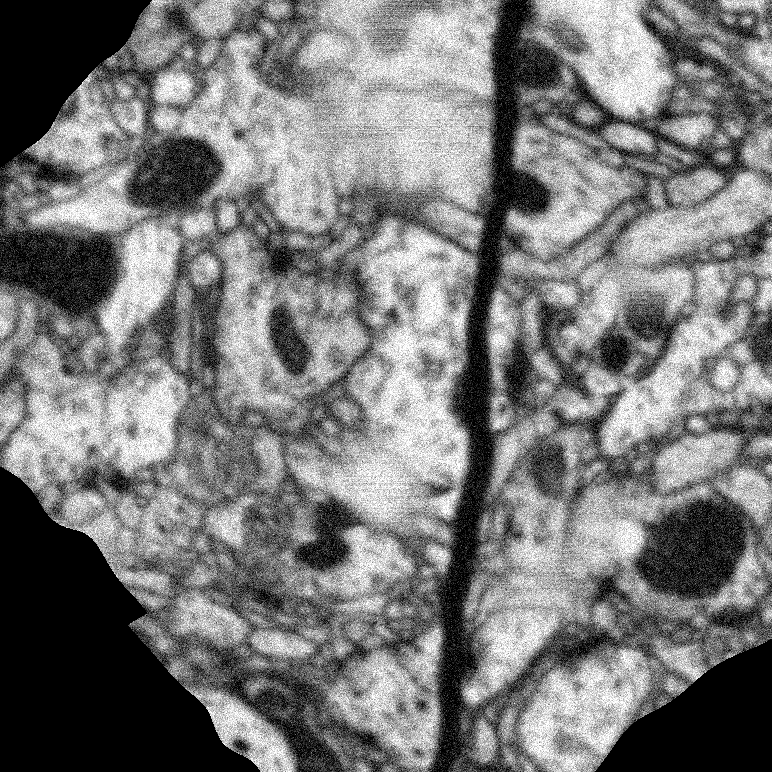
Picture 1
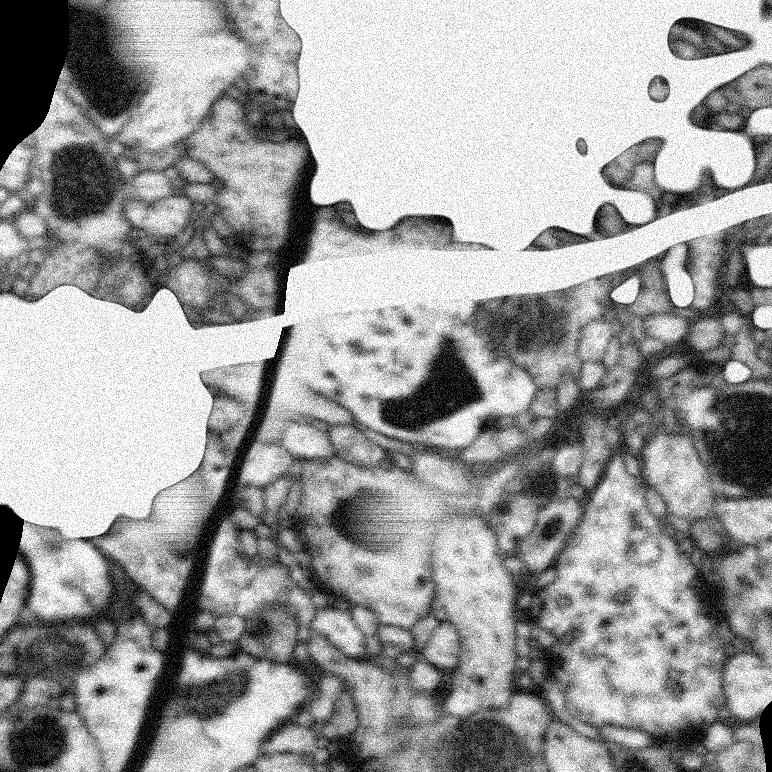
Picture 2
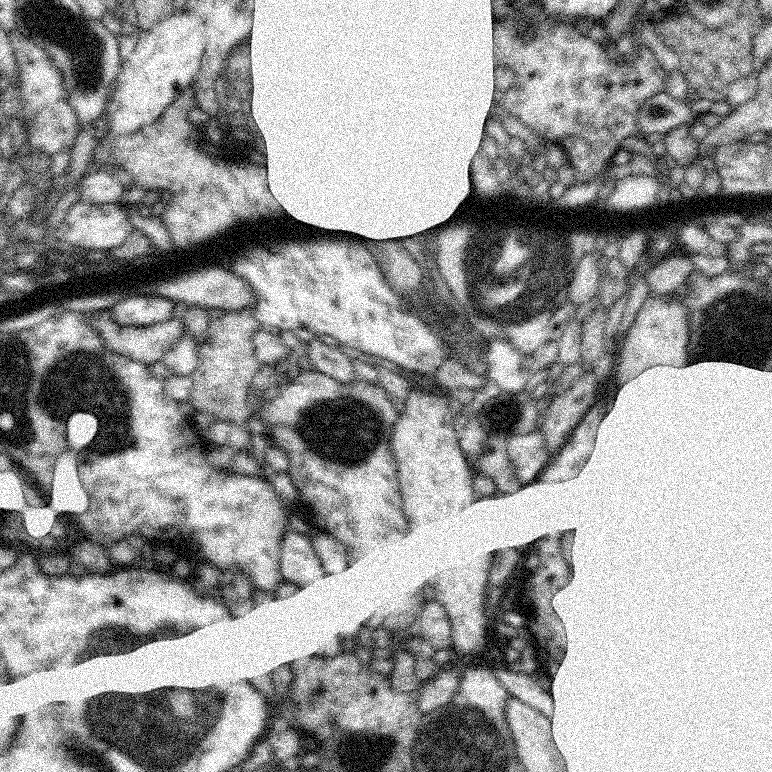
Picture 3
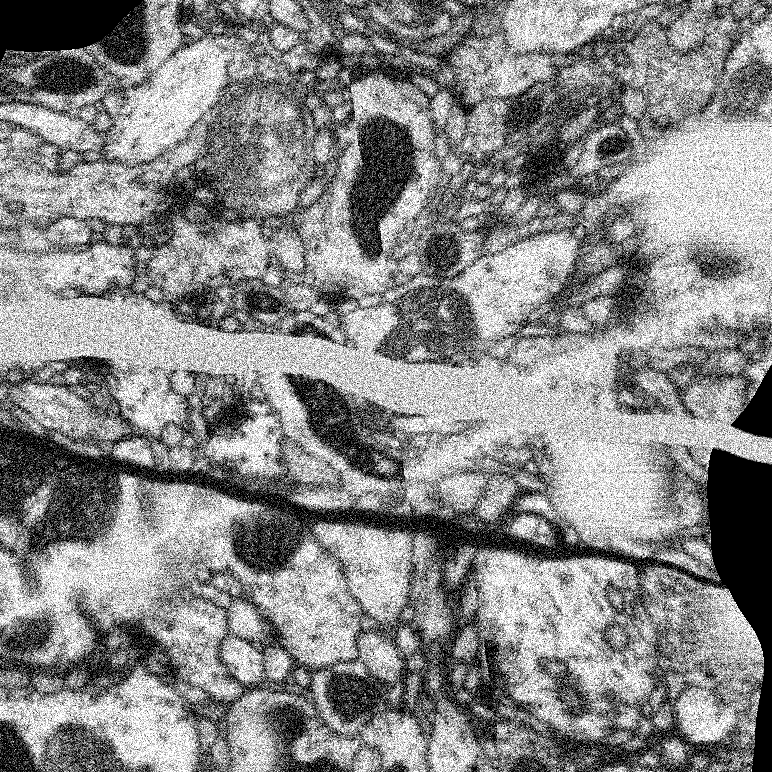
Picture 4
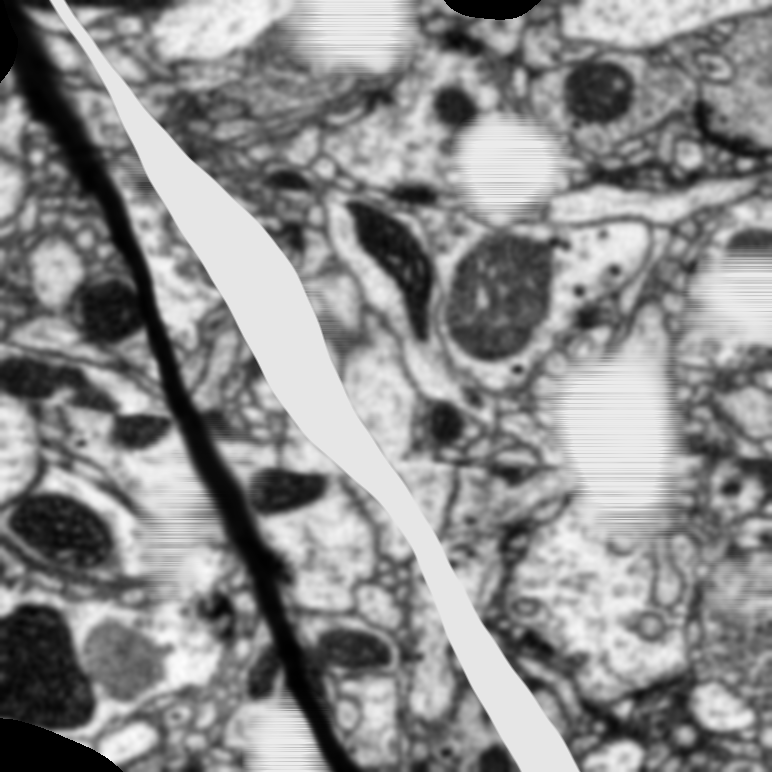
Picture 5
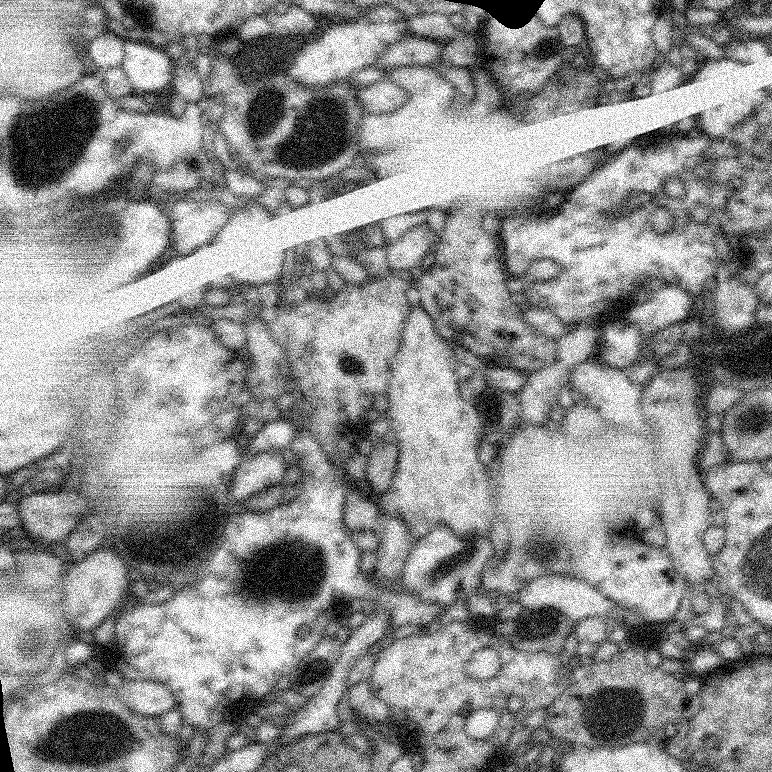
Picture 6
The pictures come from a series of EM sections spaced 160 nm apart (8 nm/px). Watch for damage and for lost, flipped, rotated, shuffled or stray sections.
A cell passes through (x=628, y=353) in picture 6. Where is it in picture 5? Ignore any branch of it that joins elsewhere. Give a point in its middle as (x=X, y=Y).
(x=553, y=455)

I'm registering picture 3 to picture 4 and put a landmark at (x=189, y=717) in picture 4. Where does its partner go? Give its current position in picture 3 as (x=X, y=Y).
(x=222, y=616)

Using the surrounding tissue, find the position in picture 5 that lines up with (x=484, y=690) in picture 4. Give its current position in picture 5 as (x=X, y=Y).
(x=509, y=638)

